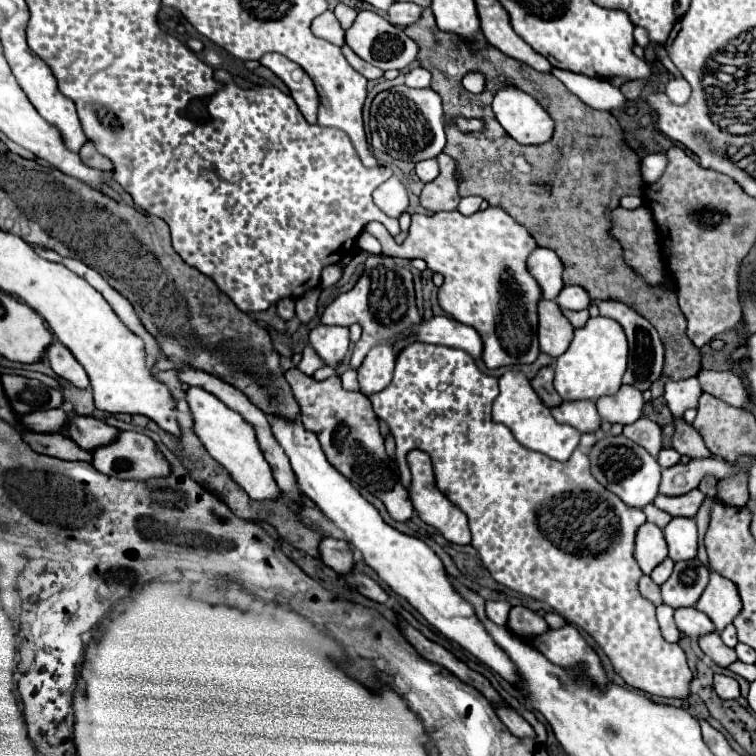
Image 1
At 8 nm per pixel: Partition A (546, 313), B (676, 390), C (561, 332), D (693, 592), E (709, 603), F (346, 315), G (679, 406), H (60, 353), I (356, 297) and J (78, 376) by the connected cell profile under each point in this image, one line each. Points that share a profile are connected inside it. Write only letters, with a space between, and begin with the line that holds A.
A C
B G
D
E
F I
H J

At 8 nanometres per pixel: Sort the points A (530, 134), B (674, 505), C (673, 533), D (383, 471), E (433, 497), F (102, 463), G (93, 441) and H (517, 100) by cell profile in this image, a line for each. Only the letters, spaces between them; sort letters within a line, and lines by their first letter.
A H
B
C
D
E
F
G

